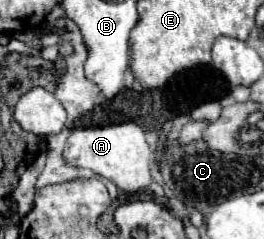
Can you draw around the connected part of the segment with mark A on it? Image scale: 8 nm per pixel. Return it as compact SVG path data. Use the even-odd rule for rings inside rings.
M136 122L76 128L72 130L64 146L64 158L68 164L90 168L92 172L112 180L124 192L138 192L148 188L148 184L152 182L148 168L150 156L152 152L148 148L144 130Z

